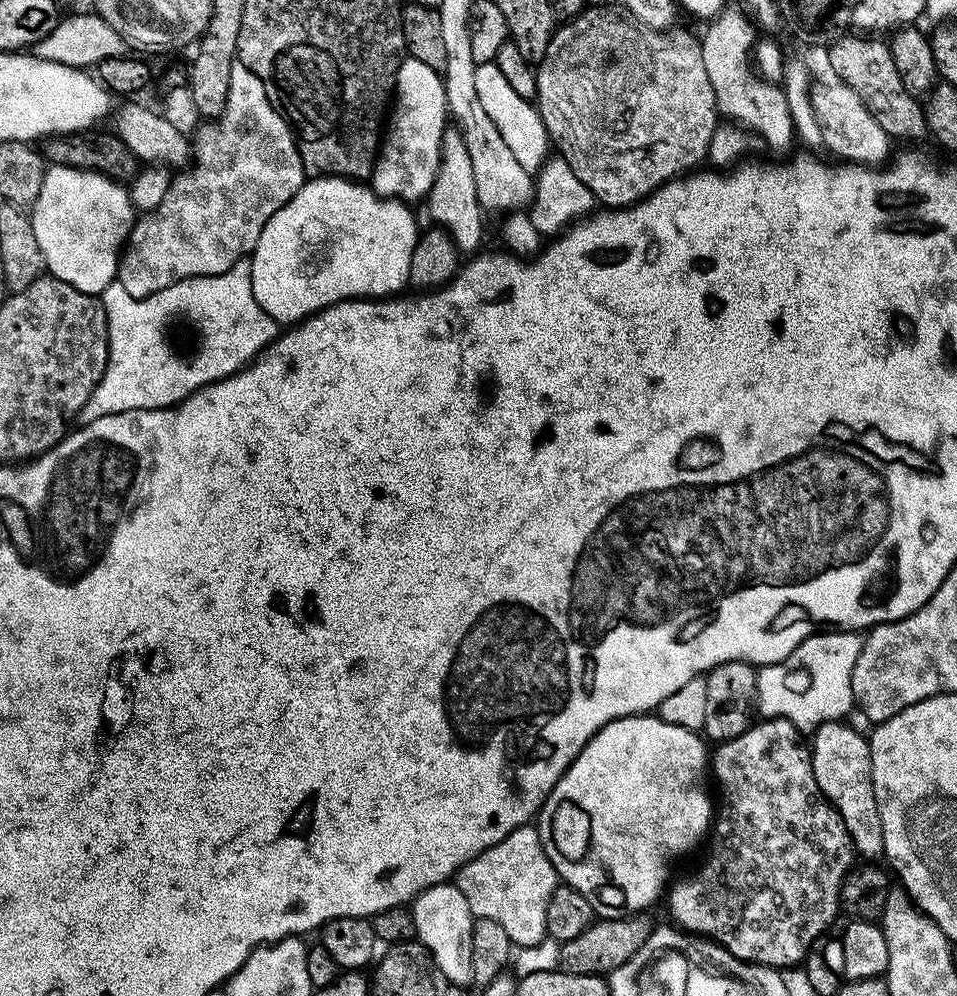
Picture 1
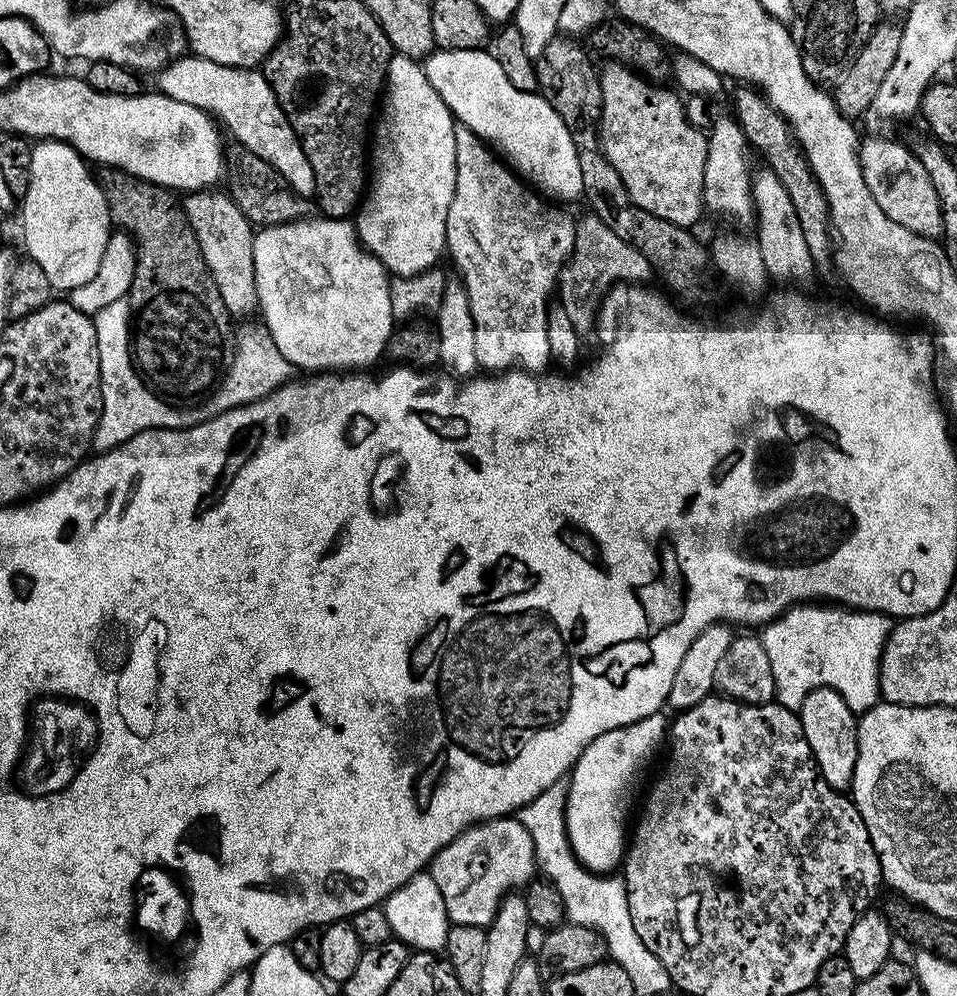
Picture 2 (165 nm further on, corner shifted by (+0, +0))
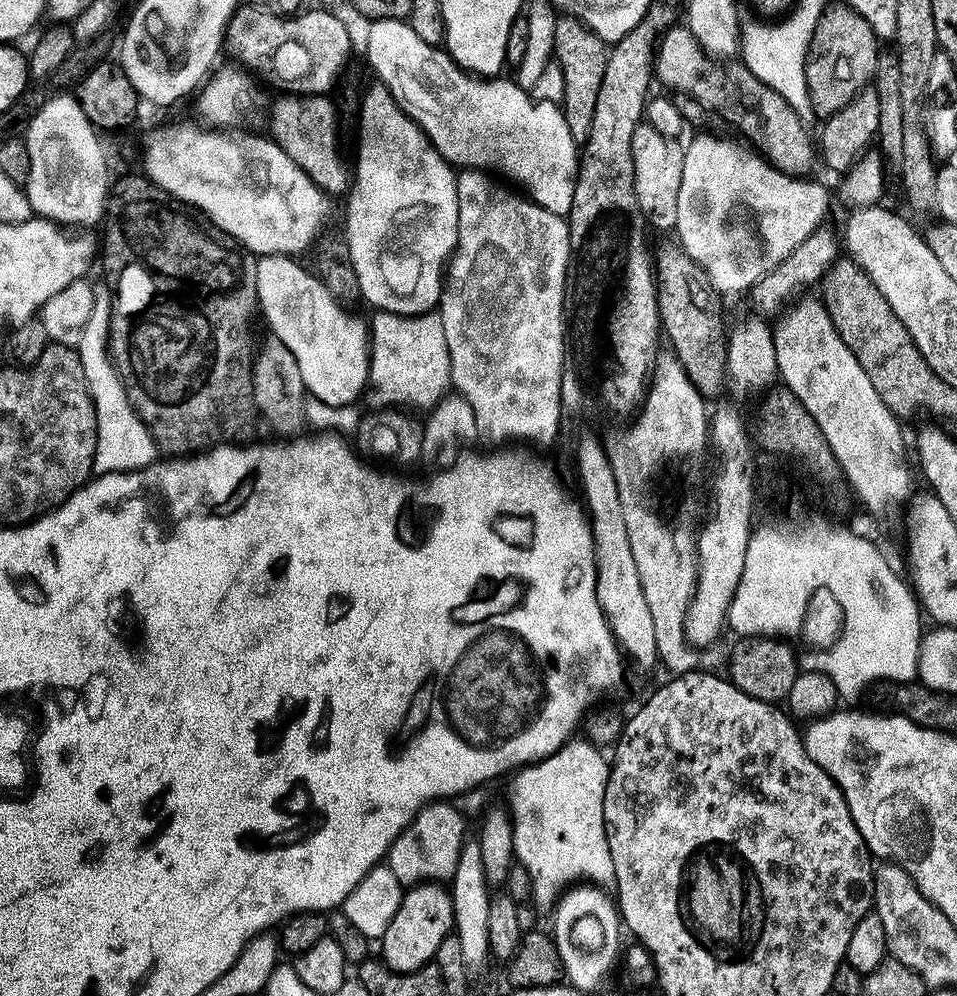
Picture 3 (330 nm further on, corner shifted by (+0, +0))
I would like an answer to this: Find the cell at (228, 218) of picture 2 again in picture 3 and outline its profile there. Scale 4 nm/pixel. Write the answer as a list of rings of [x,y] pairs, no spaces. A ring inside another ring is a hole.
[[[265,335],[266,338],[254,352],[252,362],[252,385],[254,386],[254,402],[257,413],[277,432],[277,437],[291,438],[303,433],[306,428],[304,400],[306,389],[302,382],[302,370],[298,370],[298,362],[294,362],[294,354],[286,350],[286,346],[276,336]]]

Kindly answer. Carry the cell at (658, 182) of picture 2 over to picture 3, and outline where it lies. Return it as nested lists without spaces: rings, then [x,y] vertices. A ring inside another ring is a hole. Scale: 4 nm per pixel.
[[[642,122],[634,130],[632,157],[636,197],[645,221],[653,229],[675,229],[678,222],[678,186],[682,186],[682,162],[684,161],[684,148],[681,141],[664,137],[649,123]]]

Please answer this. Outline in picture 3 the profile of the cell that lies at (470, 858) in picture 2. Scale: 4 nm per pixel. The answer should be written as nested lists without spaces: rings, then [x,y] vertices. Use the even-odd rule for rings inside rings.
[[[452,802],[426,804],[390,846],[386,866],[402,886],[451,881],[466,839],[464,816]]]

